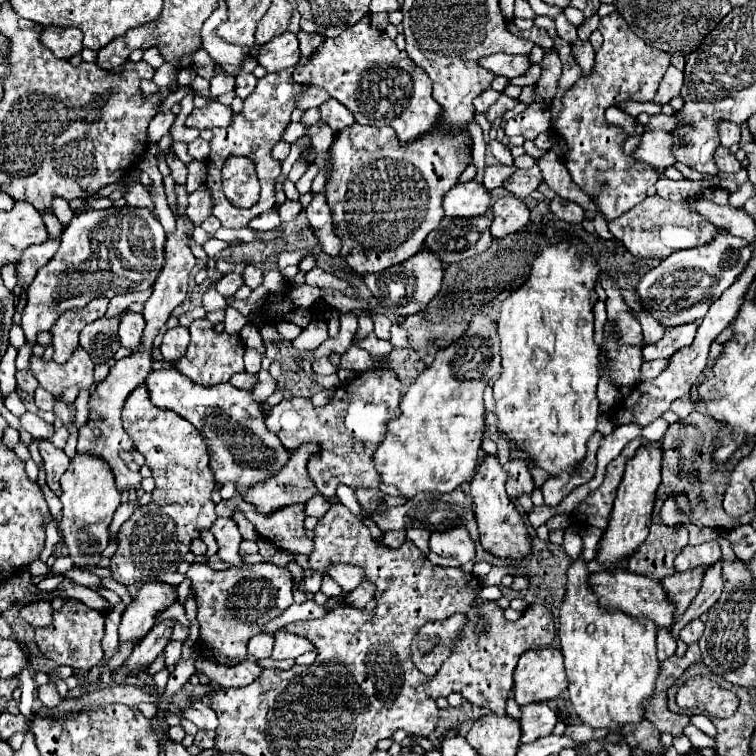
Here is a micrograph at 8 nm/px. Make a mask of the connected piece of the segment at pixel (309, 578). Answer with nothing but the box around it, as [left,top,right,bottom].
[304,570,322,593]

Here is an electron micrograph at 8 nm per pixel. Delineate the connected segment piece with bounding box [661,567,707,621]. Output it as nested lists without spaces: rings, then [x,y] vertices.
[[[695,567],[689,569],[685,573],[675,573],[671,577],[665,577],[661,583],[669,595],[669,599],[675,603],[677,611],[675,611],[675,621],[679,619],[679,615],[685,613],[685,609],[691,605],[693,597],[699,593],[701,589],[701,581],[705,575],[707,567]]]

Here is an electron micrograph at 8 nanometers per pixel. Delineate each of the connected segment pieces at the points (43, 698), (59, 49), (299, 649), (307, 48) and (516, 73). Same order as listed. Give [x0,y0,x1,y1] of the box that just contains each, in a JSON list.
[[37,683,61,707],[41,27,83,61],[271,629,315,659],[297,31,323,59],[479,53,531,79]]

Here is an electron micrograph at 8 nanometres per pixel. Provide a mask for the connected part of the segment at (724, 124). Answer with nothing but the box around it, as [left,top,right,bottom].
[719,121,741,147]

